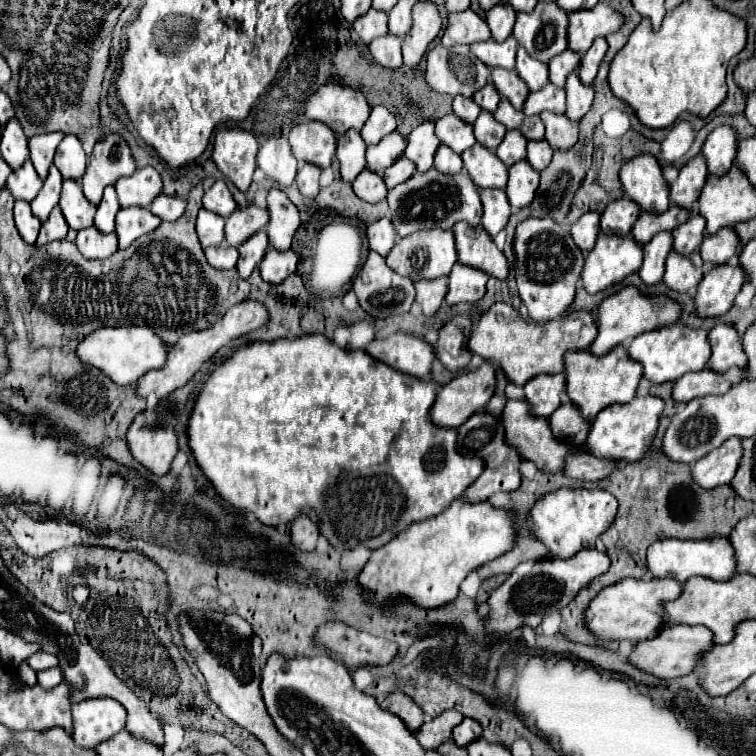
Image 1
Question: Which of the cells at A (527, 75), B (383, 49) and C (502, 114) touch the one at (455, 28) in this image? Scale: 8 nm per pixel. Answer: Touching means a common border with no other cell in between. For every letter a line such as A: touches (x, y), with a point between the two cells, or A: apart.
A: apart
B: apart
C: apart

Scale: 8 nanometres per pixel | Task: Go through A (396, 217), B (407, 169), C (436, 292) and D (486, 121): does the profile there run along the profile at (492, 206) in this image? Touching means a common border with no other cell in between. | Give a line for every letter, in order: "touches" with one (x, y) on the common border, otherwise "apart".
A: touches (481, 206)
B: apart
C: apart
D: apart

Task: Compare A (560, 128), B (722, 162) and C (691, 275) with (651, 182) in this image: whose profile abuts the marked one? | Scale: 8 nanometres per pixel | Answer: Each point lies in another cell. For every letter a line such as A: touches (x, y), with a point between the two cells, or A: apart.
A: apart
B: apart
C: apart

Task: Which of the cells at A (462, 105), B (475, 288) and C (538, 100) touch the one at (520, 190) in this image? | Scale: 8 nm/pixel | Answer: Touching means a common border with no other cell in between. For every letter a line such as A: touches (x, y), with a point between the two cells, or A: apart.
A: apart
B: apart
C: apart

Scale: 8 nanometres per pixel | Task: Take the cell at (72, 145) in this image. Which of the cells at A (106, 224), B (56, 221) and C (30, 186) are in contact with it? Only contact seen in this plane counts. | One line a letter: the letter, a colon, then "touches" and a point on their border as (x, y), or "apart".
A: apart
B: apart
C: apart

